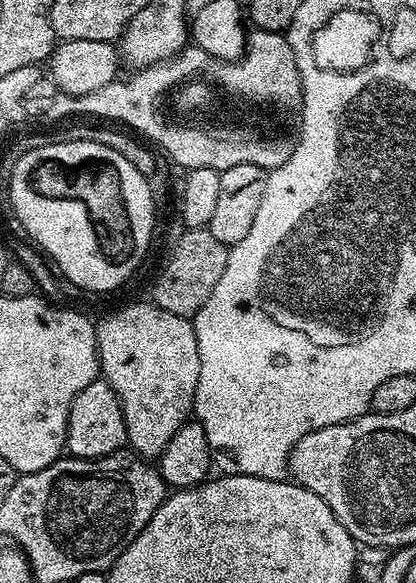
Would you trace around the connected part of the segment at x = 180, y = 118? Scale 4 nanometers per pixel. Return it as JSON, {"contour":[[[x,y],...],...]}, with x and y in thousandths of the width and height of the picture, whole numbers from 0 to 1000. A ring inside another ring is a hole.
{"contour":[[[608,48],[594,58],[591,77],[587,96],[567,105],[536,105],[483,84],[445,81],[399,105],[320,123],[320,132],[308,132],[300,139],[281,136],[255,142],[255,149],[231,160],[178,168],[161,163],[137,165],[135,180],[154,194],[233,194],[236,199],[252,201],[240,202],[252,209],[310,214],[298,216],[310,223],[329,221],[317,225],[339,237],[358,235],[346,238],[368,250],[387,249],[404,261],[406,273],[425,276],[442,293],[536,293],[572,286],[582,280],[601,280],[611,286],[651,293],[688,280],[688,273],[697,273],[707,259],[721,185],[731,180],[731,158],[716,129],[716,108],[700,105],[707,87],[683,57]]]}

